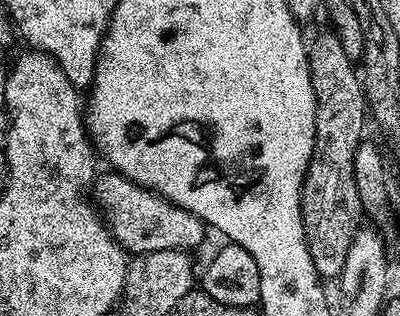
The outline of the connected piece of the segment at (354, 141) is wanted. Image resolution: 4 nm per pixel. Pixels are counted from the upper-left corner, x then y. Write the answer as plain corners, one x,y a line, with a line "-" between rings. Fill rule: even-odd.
326,28
323,34
309,39
308,64
312,92
316,96
316,136
314,151
310,155
308,172
302,181
302,231
306,234
306,247
312,256
312,264
316,264
318,277
323,280
337,279
344,268
344,260
348,260
348,247
352,244
352,236
356,236
359,226
364,222
364,211
360,195
356,190
356,177
353,176
354,157
357,148
364,141
362,129
368,126
368,107
363,79
356,69
355,59
344,52
338,35
333,29

